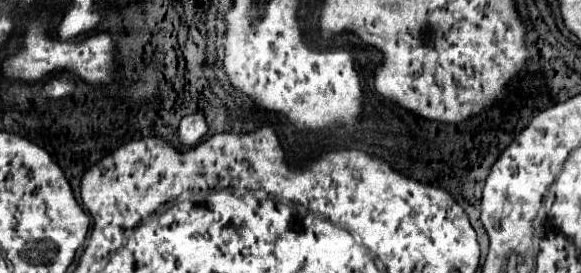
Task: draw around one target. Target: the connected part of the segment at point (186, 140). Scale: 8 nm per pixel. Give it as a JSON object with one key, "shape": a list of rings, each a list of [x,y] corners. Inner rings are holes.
{"shape":[[[201,112],[185,116],[179,124],[179,140],[185,146],[199,144],[201,138],[205,136],[205,132],[207,132],[207,122],[205,122],[205,116]]]}

